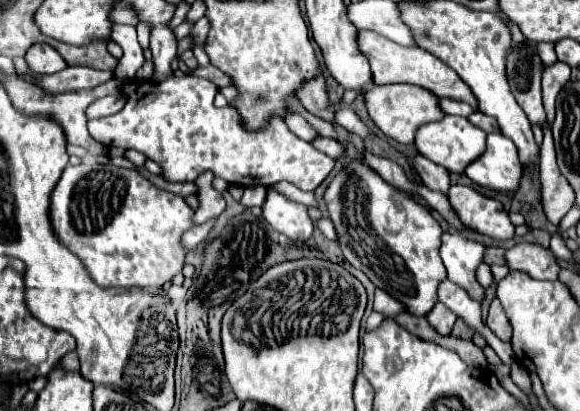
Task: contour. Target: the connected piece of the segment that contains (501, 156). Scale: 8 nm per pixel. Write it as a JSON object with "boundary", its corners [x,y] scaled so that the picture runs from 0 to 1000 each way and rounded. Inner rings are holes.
{"boundary":[[[840,326],[836,370],[802,409],[809,438],[850,462],[891,462],[902,409],[888,350],[867,326]]]}

